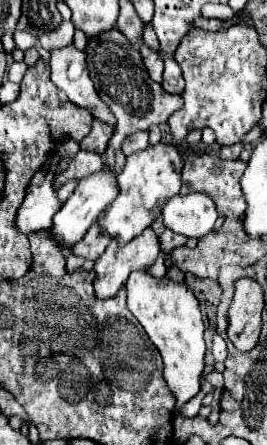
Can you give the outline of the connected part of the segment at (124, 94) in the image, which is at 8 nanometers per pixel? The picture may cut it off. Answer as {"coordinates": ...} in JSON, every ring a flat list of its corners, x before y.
{"coordinates":[[111,28,97,36,87,36,87,68,91,74,91,80,95,82,95,90,99,98,111,108,111,112,117,118,115,134,111,138,111,144,107,148,107,162,105,166,115,166,115,152,121,150,121,142,125,136,131,136,137,130,149,130,153,124,163,124,167,118,181,108,181,98,167,94,161,84,153,82,147,74,147,68,141,60,139,48,133,46,117,28]]}

